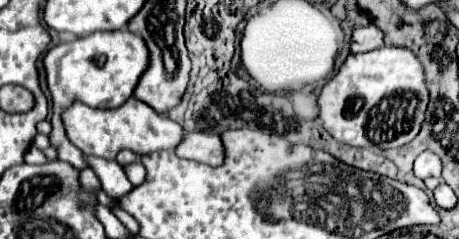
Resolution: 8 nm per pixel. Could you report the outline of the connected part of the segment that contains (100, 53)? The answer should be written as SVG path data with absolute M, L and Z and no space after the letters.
M103 31L103 33L91 33L87 37L75 39L71 43L61 43L45 55L45 71L47 71L47 85L53 95L53 129L49 133L51 147L57 149L57 157L63 161L69 161L73 167L79 165L79 171L87 167L83 153L71 145L71 141L65 137L65 131L61 127L61 111L69 107L73 101L83 101L89 107L99 109L113 109L123 105L135 91L141 73L149 67L149 53L143 37L131 33L131 31Z

